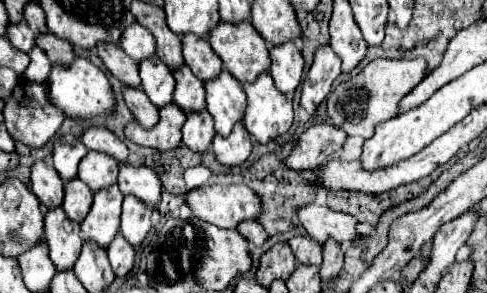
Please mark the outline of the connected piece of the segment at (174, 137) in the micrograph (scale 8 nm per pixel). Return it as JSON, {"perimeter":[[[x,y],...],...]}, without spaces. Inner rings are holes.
{"perimeter":[[[169,104],[169,106],[161,108],[159,114],[161,114],[161,120],[153,130],[143,130],[137,122],[127,124],[125,138],[139,146],[147,146],[147,148],[153,148],[159,152],[179,148],[181,128],[183,128],[183,120],[187,118],[187,114],[177,104]]]}

